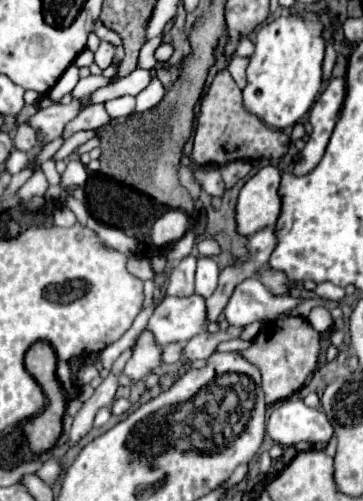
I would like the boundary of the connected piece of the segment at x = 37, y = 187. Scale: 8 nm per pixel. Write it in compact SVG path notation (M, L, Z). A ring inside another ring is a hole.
M38 170L38 172L32 174L32 178L30 178L24 186L18 188L16 196L18 196L20 202L28 202L28 200L34 198L34 196L44 196L46 190L48 190L48 180L46 180L46 176Z

